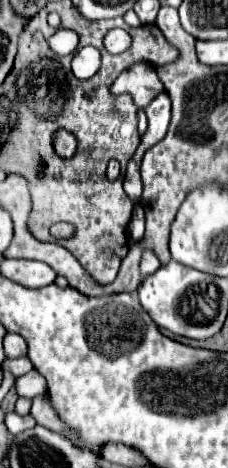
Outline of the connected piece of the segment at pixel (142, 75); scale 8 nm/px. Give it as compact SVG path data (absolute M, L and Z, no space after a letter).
M133 64L121 72L121 76L111 86L113 94L129 94L137 108L145 108L159 92L163 92L163 84L149 64Z

